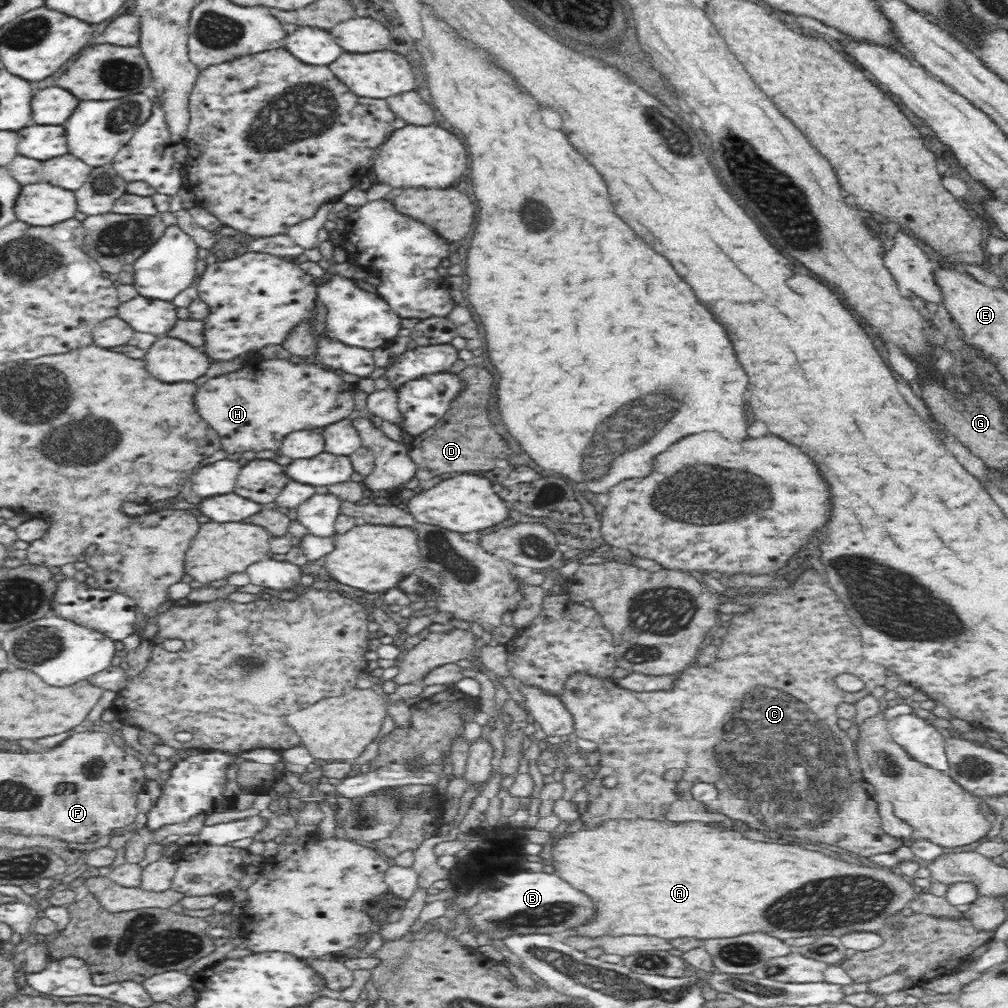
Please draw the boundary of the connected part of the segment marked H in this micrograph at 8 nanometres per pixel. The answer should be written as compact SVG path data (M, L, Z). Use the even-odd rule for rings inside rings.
M258 358L256 362L206 380L196 392L196 408L200 417L208 424L209 428L217 433L221 439L220 448L228 454L235 452L262 452L280 448L282 440L292 432L312 431L315 428L325 428L340 420L348 418L356 411L354 405L354 392L356 384L345 382L341 376L330 368L318 368L314 364L294 364L286 358Z

